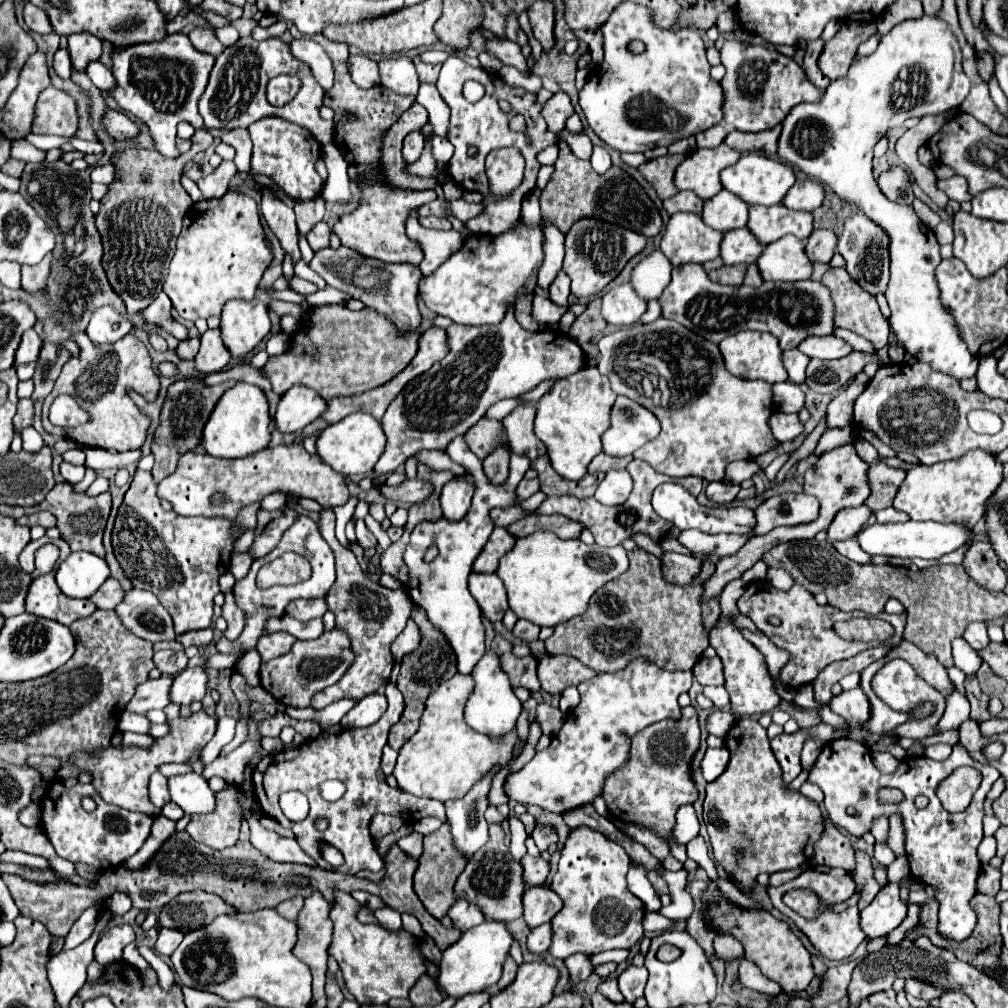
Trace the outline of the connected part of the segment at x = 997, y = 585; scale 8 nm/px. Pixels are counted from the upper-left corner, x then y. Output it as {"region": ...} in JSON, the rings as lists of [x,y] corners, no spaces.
{"region":[[[977,540],[971,544],[969,552],[963,560],[965,570],[971,574],[977,584],[989,588],[989,590],[1004,590],[1007,584],[1007,574],[999,566],[999,558],[993,552],[993,546],[989,540]]]}

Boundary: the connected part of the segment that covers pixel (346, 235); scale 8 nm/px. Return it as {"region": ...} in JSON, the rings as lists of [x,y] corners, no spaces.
{"region":[[[351,166],[349,176],[355,176],[358,180],[358,188],[363,192],[363,204],[351,212],[349,216],[343,216],[335,226],[333,232],[339,236],[341,244],[363,254],[369,258],[377,258],[381,262],[411,262],[419,264],[423,260],[421,248],[411,242],[405,236],[405,220],[409,210],[419,208],[423,204],[429,204],[437,199],[435,190],[399,190],[387,188],[383,184],[381,175],[374,175],[374,171],[363,171],[365,166]]]}

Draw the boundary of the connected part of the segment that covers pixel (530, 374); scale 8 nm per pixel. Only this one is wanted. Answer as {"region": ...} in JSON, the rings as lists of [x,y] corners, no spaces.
{"region":[[[509,308],[505,320],[497,326],[453,324],[449,332],[449,356],[409,382],[381,418],[387,446],[371,470],[371,476],[365,476],[359,482],[361,490],[367,492],[375,488],[375,478],[395,472],[397,466],[405,464],[409,456],[423,448],[445,450],[455,436],[465,434],[473,424],[477,424],[495,402],[503,398],[519,398],[539,382],[547,378],[565,378],[581,370],[585,364],[581,346],[569,340],[563,332],[529,332],[521,328],[513,316],[513,308]]]}

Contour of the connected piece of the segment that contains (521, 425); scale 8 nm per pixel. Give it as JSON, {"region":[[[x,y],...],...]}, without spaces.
{"region":[[[519,404],[509,416],[503,418],[505,434],[509,438],[509,450],[513,454],[527,456],[529,460],[545,454],[545,446],[533,436],[533,418],[535,406],[531,404]]]}

